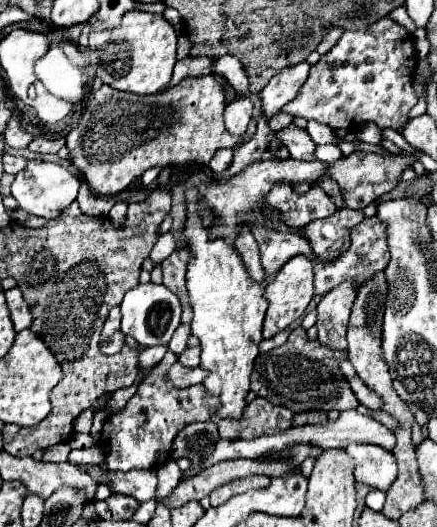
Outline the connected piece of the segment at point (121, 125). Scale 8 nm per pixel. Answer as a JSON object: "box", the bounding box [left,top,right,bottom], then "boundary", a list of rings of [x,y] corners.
{"box":[65,74,239,198],"boundary":[[[219,74],[187,76],[177,86],[167,88],[165,92],[155,94],[153,98],[119,92],[103,84],[87,98],[81,122],[65,136],[67,148],[71,152],[71,162],[79,168],[91,192],[99,198],[111,198],[123,192],[133,182],[137,182],[145,170],[153,166],[179,168],[179,166],[209,164],[209,160],[219,148],[233,148],[239,142],[239,138],[231,136],[223,126],[223,108],[225,108],[225,78]]]}

